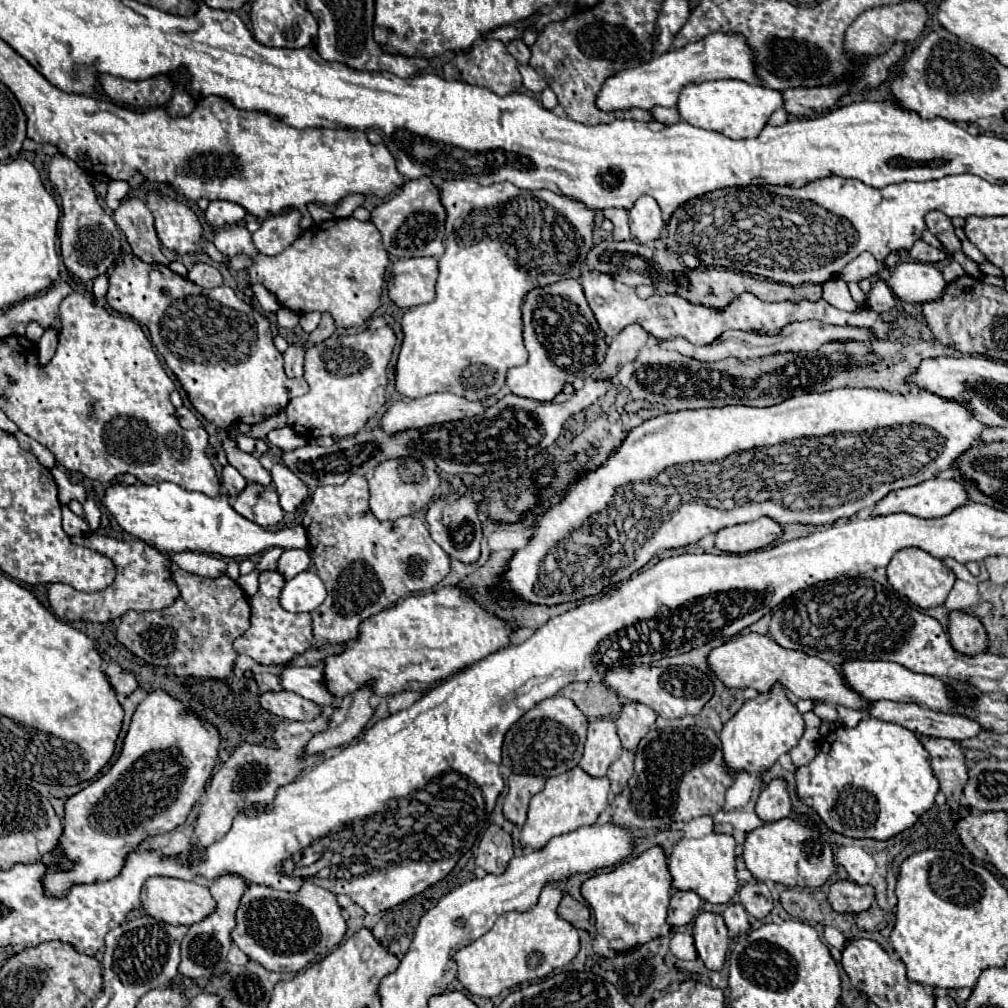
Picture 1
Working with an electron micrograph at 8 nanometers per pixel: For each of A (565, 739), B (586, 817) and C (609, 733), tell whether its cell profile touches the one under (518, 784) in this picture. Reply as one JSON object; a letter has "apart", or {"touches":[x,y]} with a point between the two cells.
{"A":{"touches":[528,774]},"B":{"touches":[530,801]},"C":"apart"}

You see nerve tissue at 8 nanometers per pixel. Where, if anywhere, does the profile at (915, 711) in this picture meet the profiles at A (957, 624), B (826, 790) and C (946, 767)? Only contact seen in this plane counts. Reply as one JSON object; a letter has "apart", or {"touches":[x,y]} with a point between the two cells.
{"A":"apart","B":{"touches":[895,723]},"C":{"touches":[939,738]}}

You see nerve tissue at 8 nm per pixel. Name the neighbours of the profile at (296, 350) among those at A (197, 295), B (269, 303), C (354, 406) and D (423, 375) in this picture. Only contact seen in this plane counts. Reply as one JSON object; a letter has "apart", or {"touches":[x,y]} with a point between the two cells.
{"A":{"touches":[284,371]},"B":"apart","C":{"touches":[303,362]},"D":"apart"}

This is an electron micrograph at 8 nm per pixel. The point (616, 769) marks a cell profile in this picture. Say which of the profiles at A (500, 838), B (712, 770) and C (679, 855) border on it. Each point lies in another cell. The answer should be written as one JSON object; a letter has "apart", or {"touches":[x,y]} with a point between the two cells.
{"A":"apart","B":{"touches":[629,778]},"C":"apart"}

